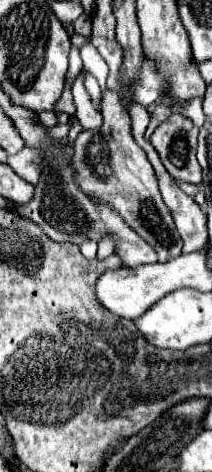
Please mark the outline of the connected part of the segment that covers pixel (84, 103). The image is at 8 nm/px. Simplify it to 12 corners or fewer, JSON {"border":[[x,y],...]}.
{"border":[[82,75],[72,85],[76,117],[84,129],[96,129],[102,113],[92,107]]}

